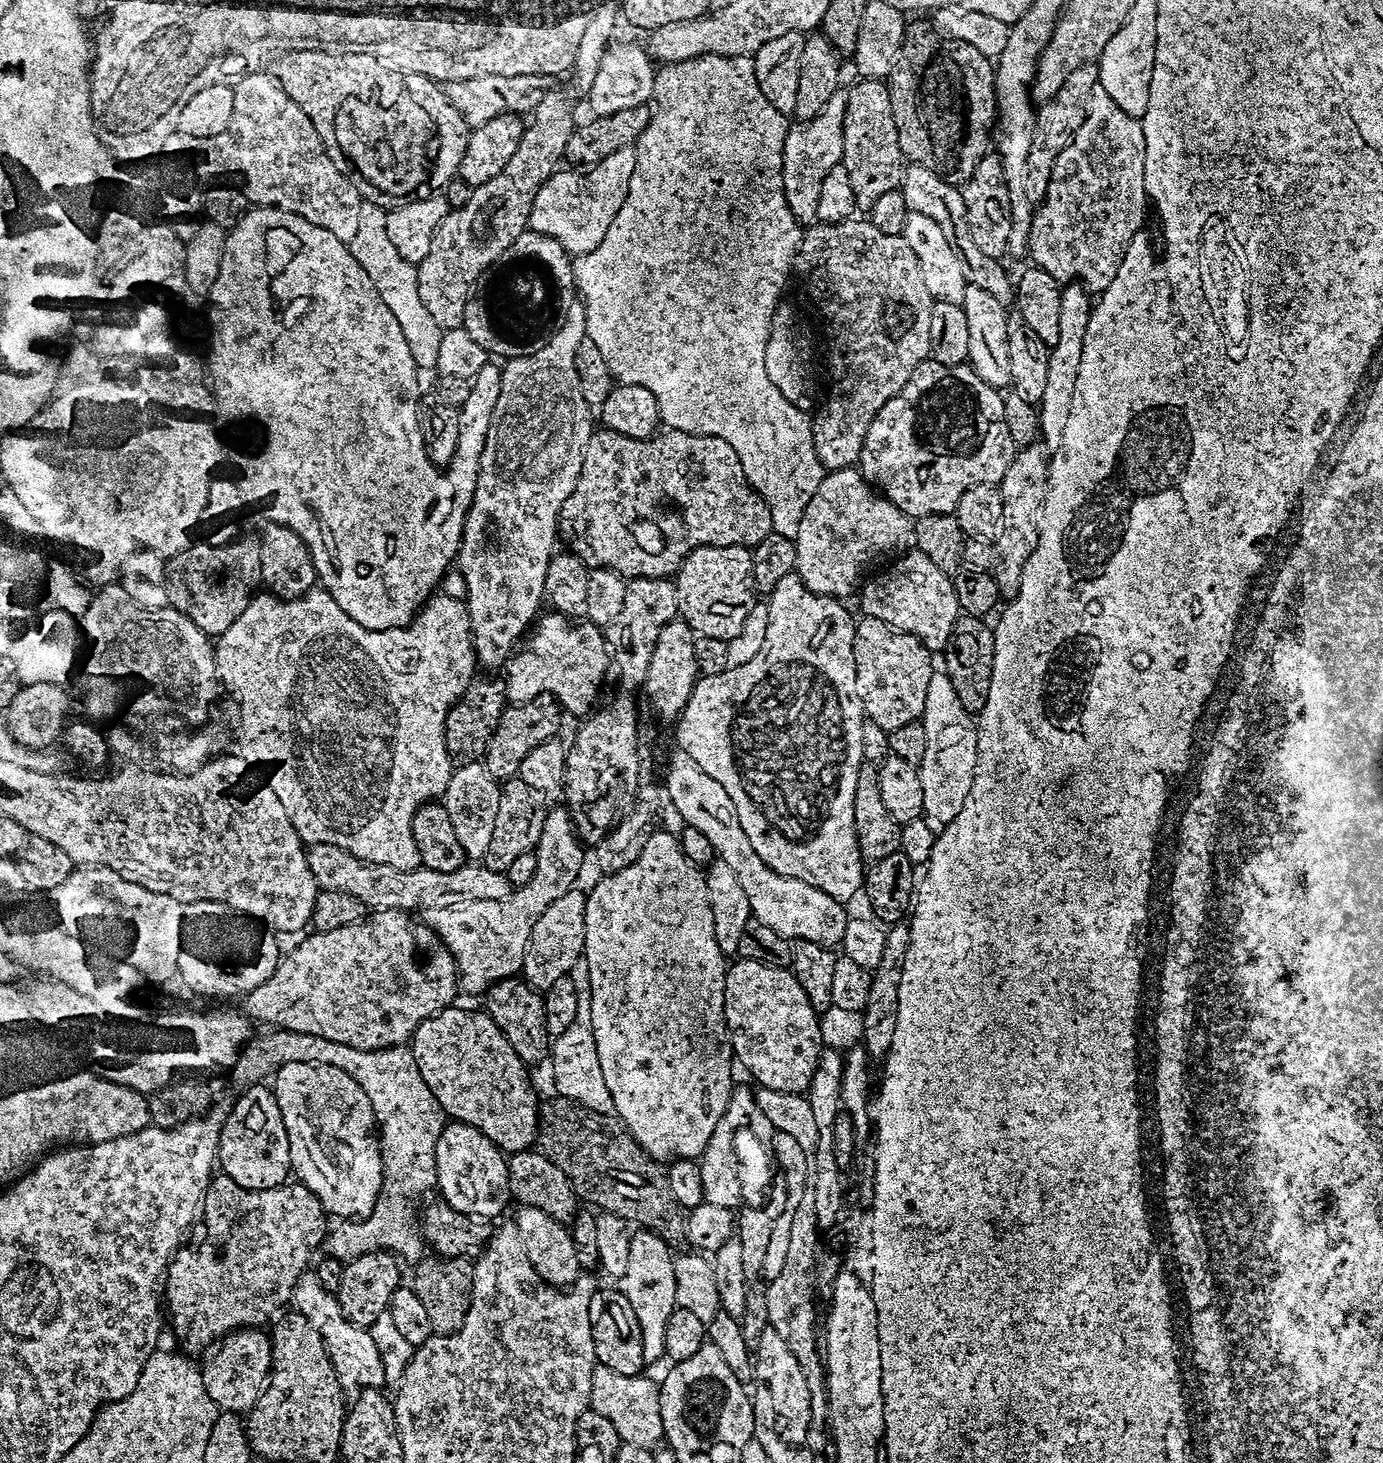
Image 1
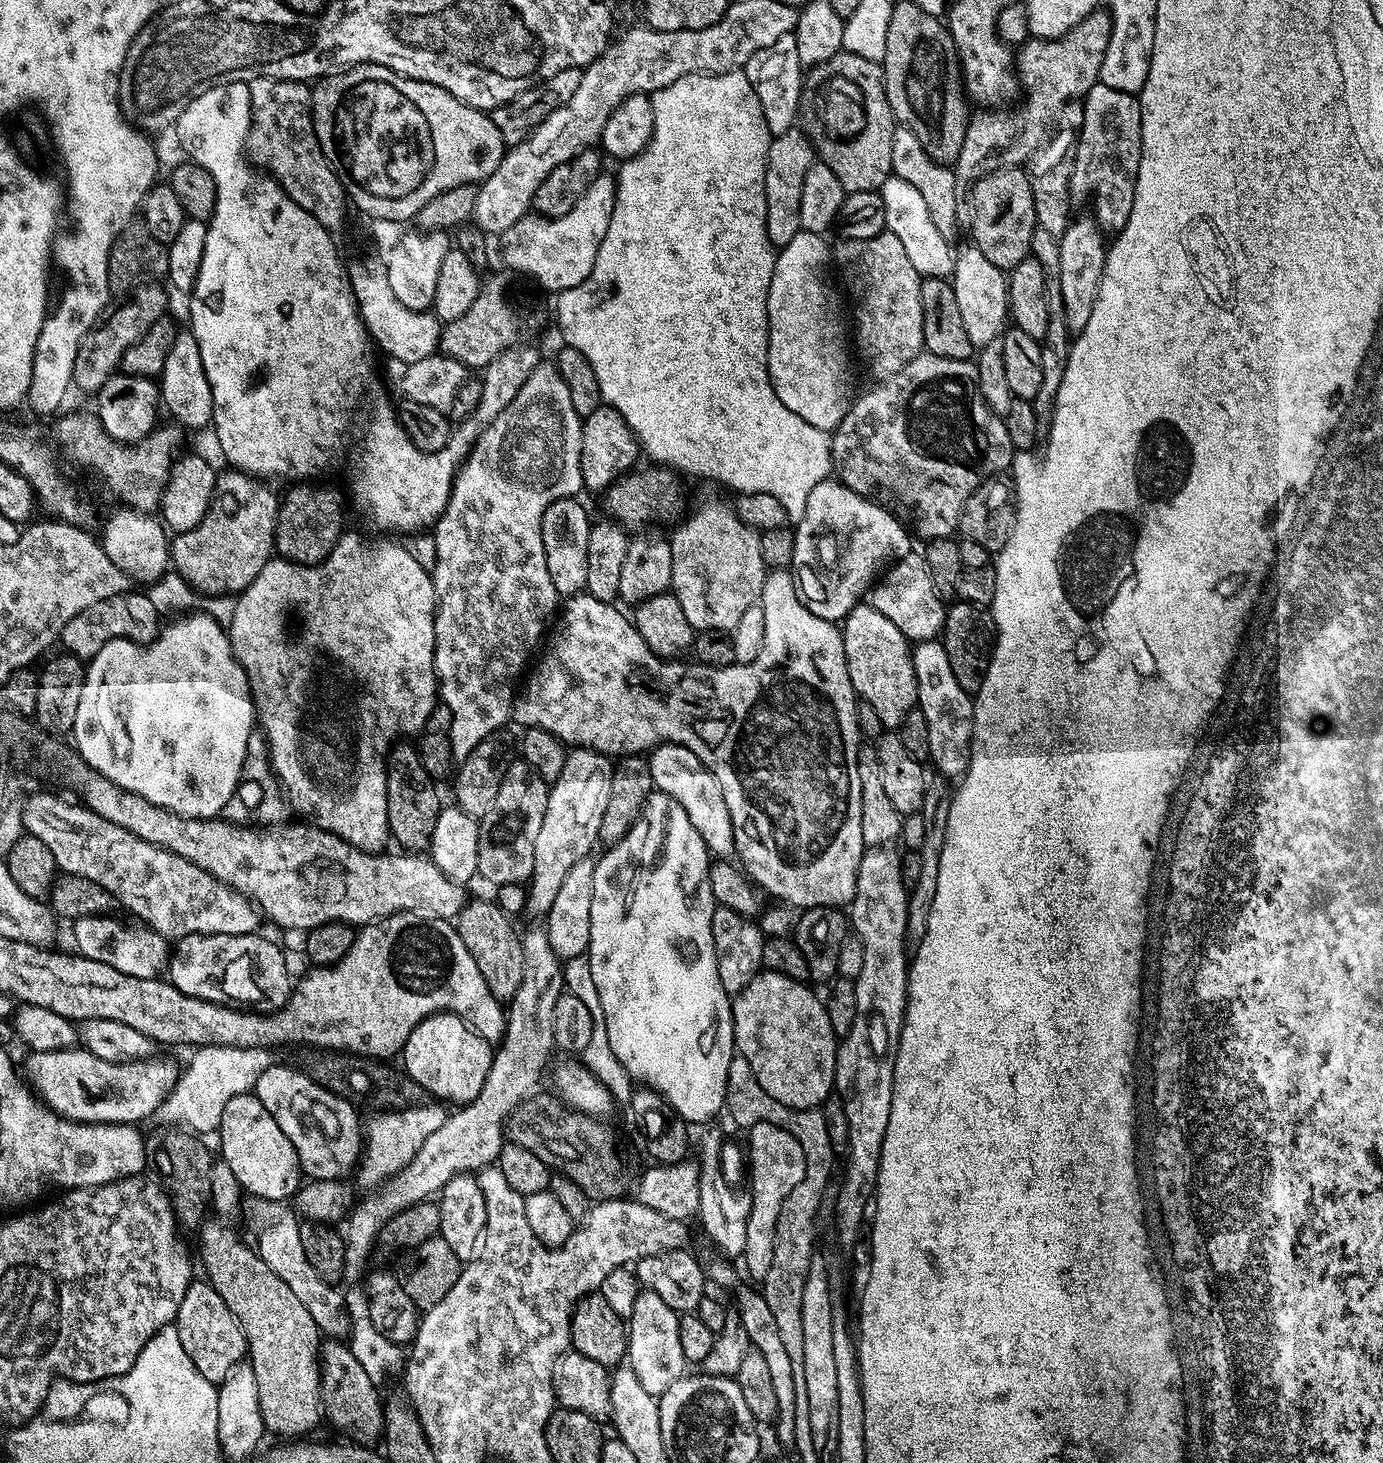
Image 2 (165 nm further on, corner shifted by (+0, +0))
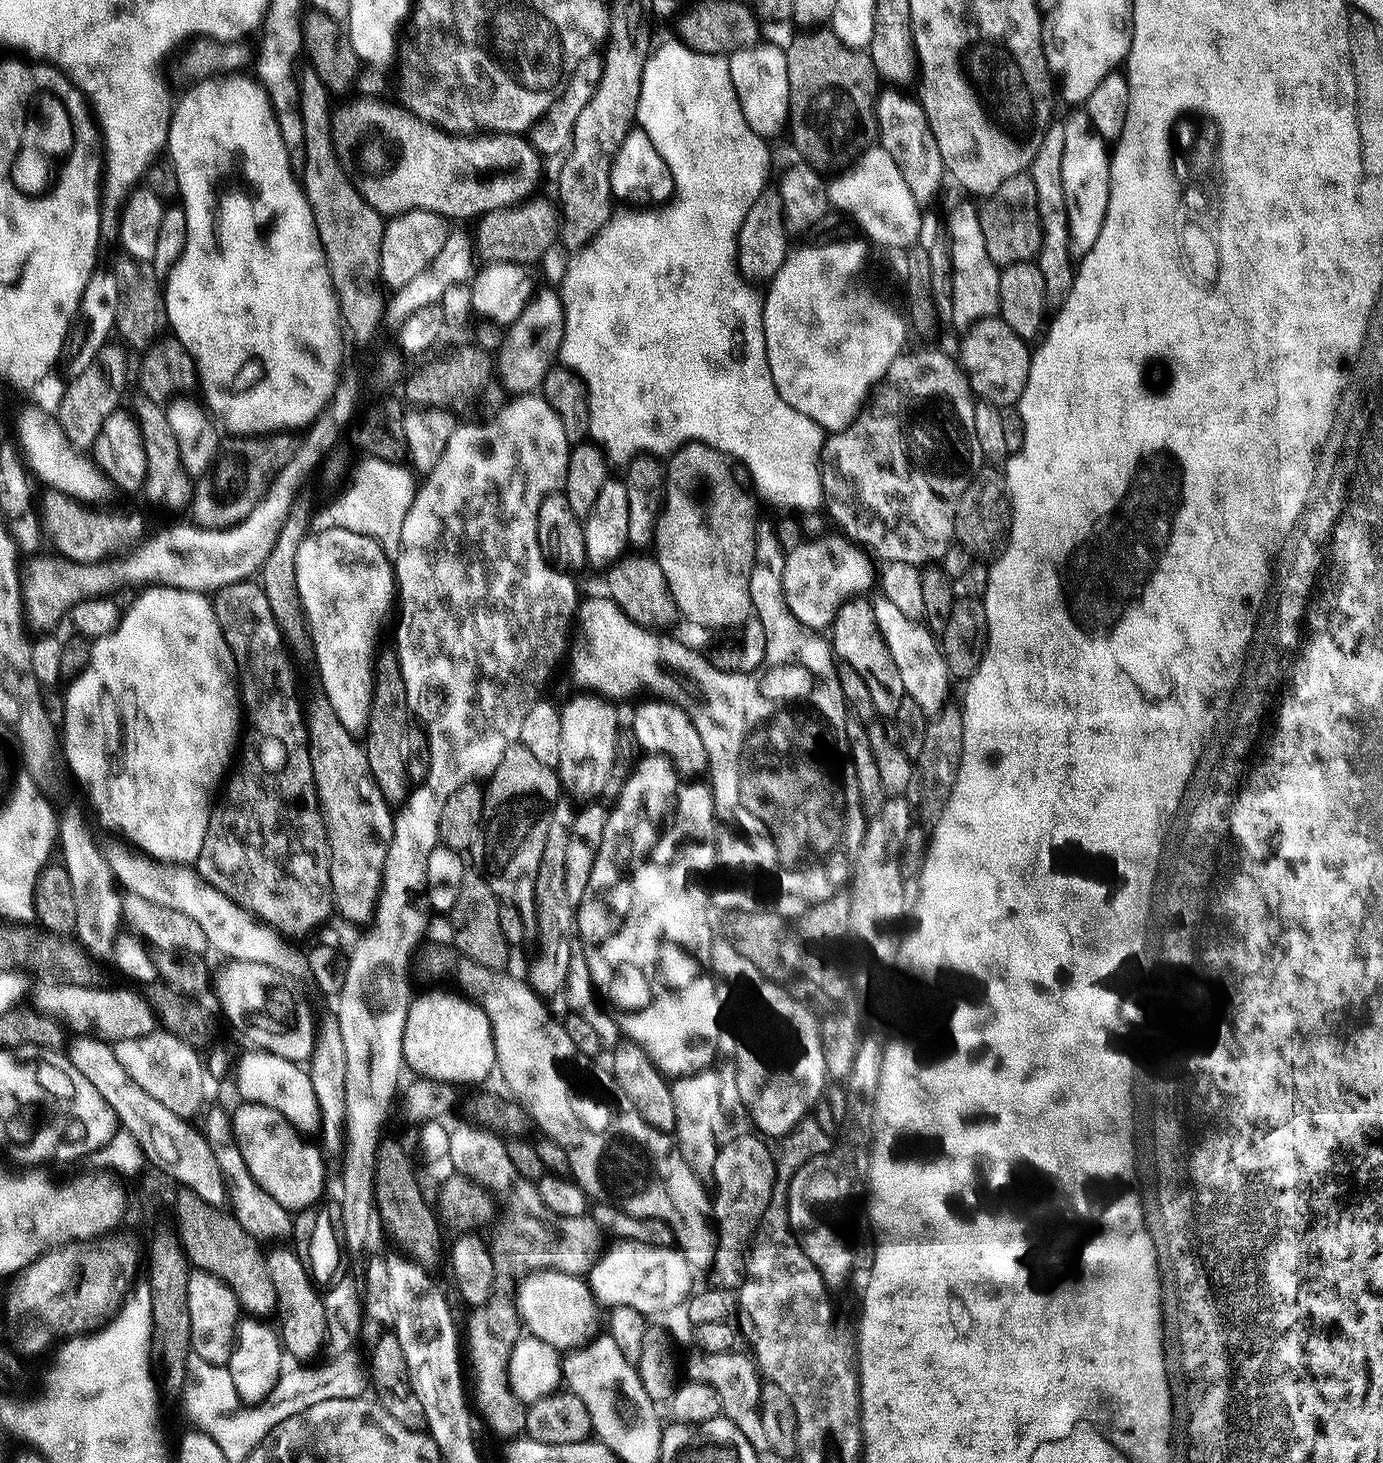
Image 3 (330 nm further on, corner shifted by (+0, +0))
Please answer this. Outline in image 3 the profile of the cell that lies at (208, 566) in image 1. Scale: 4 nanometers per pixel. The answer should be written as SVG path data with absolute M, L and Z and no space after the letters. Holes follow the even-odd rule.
M261 434L255 438L232 438L229 452L225 456L224 453L217 455L211 468L195 481L191 519L199 527L219 530L233 528L247 519L267 495L270 481L296 451L297 441L290 437L288 434Z

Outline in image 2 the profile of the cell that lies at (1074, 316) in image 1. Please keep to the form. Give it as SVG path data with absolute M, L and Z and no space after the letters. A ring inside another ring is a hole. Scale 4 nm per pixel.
M1091 215L1078 216L1069 223L1067 230L1062 234L1062 256L1058 258L1060 267L1058 290L1064 303L1062 315L1072 330L1084 328L1086 322L1090 320L1090 310L1094 308L1094 298L1098 294L1098 282L1102 278L1106 251L1106 236L1100 225Z

